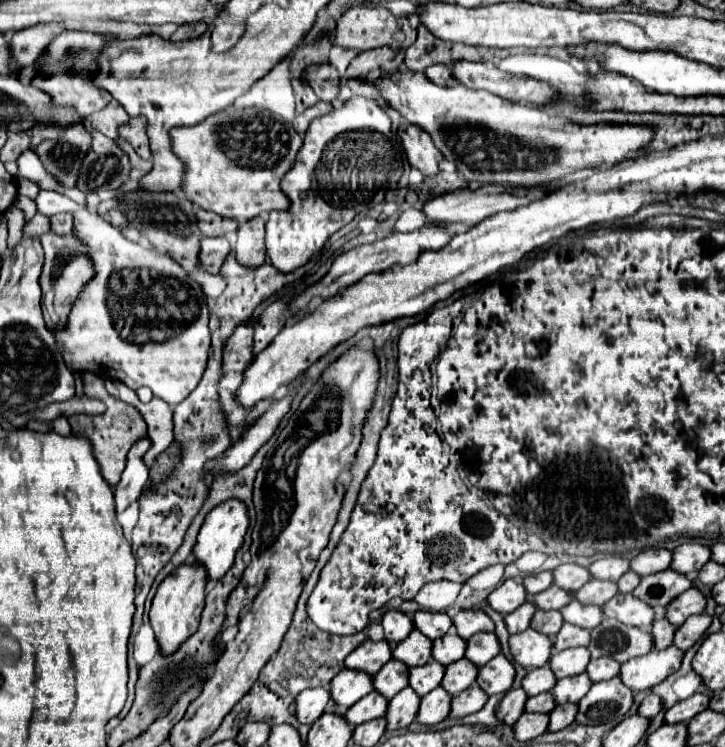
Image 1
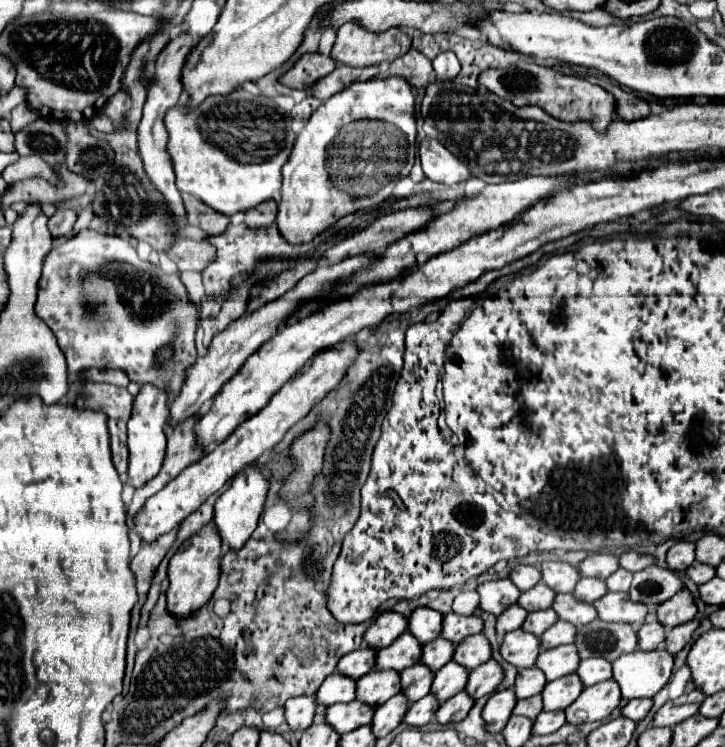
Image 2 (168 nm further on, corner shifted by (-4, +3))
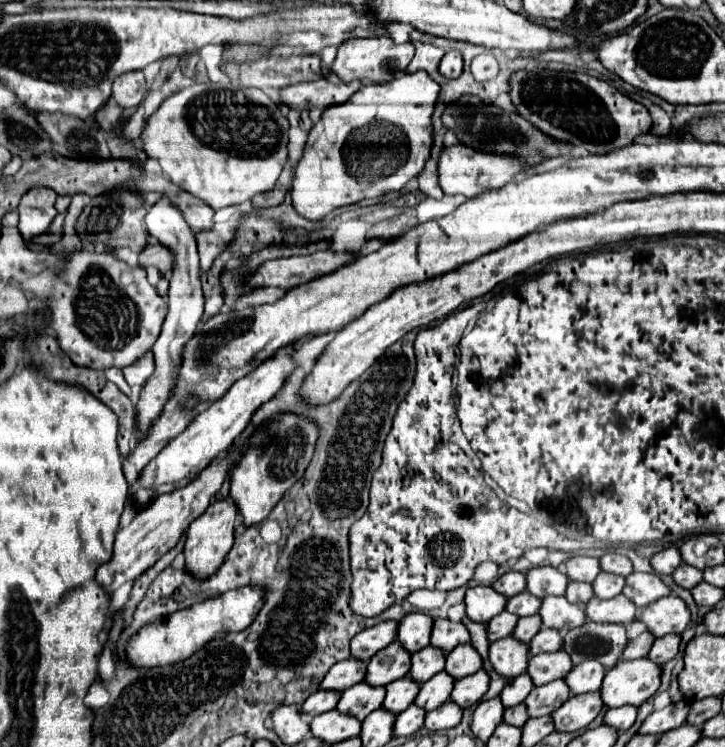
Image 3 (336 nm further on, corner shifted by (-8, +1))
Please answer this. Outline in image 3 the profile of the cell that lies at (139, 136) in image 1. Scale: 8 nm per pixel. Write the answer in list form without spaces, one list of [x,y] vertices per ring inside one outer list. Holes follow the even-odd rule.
[[[141,71],[125,73],[125,75],[117,77],[113,83],[113,99],[123,107],[139,105],[141,97],[145,97],[147,91],[149,91],[149,87],[147,87],[147,81]]]

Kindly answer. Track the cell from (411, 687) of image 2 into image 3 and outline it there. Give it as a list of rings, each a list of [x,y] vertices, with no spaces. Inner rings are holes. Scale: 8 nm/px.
[[[401,677],[401,679],[393,681],[393,685],[387,685],[385,691],[387,691],[387,695],[385,695],[381,707],[385,711],[397,715],[413,703],[413,697],[417,697],[415,693],[419,691],[419,685],[415,681],[409,681],[409,677]]]

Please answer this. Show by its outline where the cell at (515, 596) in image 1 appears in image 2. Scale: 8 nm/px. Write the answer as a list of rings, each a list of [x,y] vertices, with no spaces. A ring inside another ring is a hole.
[[[511,579],[487,581],[487,583],[479,585],[477,591],[481,595],[479,607],[493,615],[501,615],[507,607],[515,605],[517,597],[521,595],[521,591],[515,587],[515,583],[511,583]]]

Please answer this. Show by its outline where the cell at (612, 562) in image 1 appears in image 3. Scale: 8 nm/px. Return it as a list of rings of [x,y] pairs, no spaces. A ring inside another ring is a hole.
[[[579,555],[579,557],[571,557],[567,563],[567,577],[571,581],[593,581],[599,575],[599,559],[595,557],[587,557],[587,555]]]

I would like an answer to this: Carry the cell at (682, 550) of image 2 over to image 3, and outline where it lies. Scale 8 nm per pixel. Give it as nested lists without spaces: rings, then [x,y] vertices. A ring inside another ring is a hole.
[[[669,547],[669,549],[655,553],[649,563],[651,563],[651,567],[655,569],[657,575],[671,575],[673,569],[681,563],[681,555],[677,553],[675,547]]]

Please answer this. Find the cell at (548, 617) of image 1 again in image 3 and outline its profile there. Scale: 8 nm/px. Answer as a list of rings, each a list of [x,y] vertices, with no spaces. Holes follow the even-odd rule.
[[[537,615],[521,617],[513,629],[513,637],[523,643],[529,643],[539,629],[541,629],[541,617],[537,617]]]

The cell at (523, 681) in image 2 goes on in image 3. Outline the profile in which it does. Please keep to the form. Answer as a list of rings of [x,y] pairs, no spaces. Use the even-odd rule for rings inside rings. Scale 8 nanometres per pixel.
[[[523,673],[511,681],[505,683],[503,691],[501,691],[501,703],[505,707],[513,707],[513,705],[519,705],[527,695],[529,691],[533,689],[533,683],[529,681],[529,675]]]

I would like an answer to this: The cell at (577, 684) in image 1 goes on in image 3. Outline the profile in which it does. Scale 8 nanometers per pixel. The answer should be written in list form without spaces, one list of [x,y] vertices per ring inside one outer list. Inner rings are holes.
[[[557,679],[553,683],[545,683],[541,687],[535,687],[527,699],[523,701],[523,705],[527,707],[529,717],[543,717],[543,715],[551,715],[553,709],[561,707],[567,699],[569,699],[569,687],[565,685],[563,679]]]

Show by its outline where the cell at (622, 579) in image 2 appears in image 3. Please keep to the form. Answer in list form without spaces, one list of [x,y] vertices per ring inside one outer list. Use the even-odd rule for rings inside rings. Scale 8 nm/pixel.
[[[599,573],[597,579],[593,581],[593,593],[595,597],[601,597],[601,599],[617,597],[623,587],[625,587],[625,579],[613,573]]]

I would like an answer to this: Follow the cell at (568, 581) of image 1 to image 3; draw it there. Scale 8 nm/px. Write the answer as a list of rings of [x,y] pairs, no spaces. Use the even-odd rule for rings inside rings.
[[[547,565],[547,567],[535,567],[525,573],[527,591],[539,599],[545,599],[549,595],[565,595],[565,585],[569,579],[563,571]]]

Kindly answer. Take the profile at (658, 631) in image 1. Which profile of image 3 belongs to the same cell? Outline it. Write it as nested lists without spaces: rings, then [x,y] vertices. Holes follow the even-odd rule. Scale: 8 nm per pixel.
[[[641,633],[639,637],[635,637],[635,639],[631,639],[627,643],[621,659],[627,661],[627,659],[641,659],[641,657],[645,657],[649,653],[649,645],[651,643],[653,643],[653,637],[649,637],[649,633]]]

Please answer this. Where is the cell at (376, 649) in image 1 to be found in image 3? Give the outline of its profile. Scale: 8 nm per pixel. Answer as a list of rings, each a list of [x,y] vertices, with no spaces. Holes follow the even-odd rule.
[[[345,659],[329,669],[329,673],[321,681],[319,689],[345,691],[347,687],[361,683],[363,679],[365,679],[365,663],[357,661],[357,659]]]

